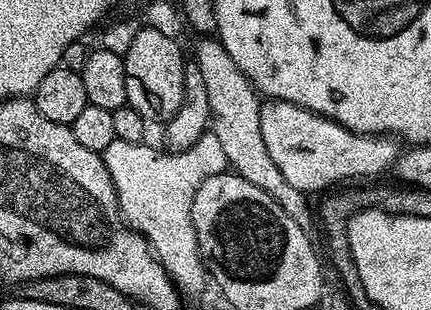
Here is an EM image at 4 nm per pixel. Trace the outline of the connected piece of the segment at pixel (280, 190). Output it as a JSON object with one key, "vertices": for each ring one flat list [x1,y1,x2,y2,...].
{"vertices":[[202,38,194,48,192,62,204,77,204,87,208,90,210,107,210,130,216,134,223,147,227,165,252,185,264,190,278,202,286,214,302,229,309,231,316,218,308,204,309,197,294,186,289,185,280,168,276,166,265,149,263,135,260,134,260,96,246,75,232,62,232,54,224,50,217,38]]}

